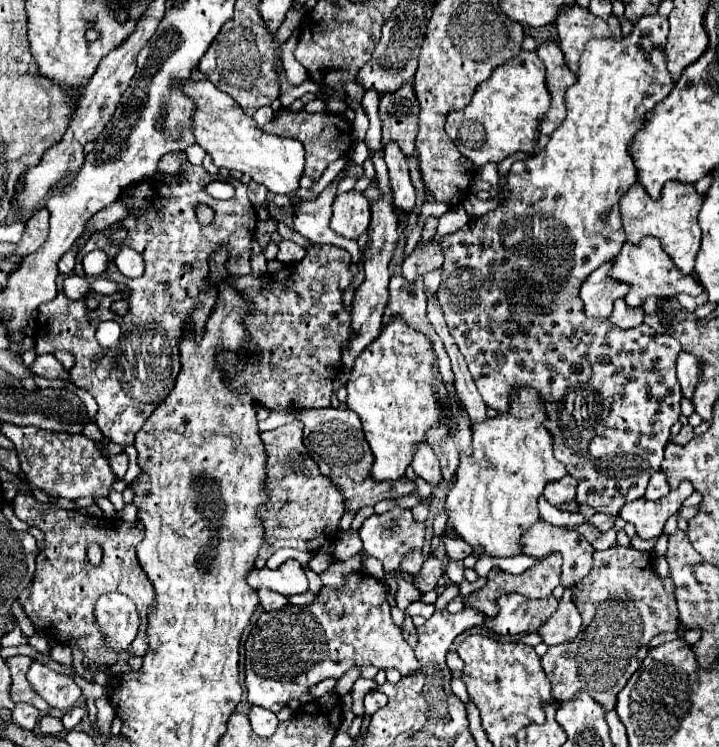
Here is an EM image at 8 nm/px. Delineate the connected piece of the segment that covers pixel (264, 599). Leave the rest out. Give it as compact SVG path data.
M257 590L257 594L259 594L259 600L261 600L263 610L267 610L267 612L281 610L281 608L285 608L285 606L291 604L283 594L277 594L273 590Z

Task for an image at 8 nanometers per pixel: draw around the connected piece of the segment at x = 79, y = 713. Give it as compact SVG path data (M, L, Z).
M75 706L75 708L71 708L67 714L63 714L61 722L63 722L65 730L73 730L73 728L81 722L83 714L85 714L85 710L83 710L83 708L77 708L77 706Z

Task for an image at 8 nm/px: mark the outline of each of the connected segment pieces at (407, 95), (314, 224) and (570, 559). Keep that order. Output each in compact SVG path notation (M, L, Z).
M405 82L399 90L381 98L379 116L383 120L383 142L395 140L399 148L411 156L419 130L419 104L413 82Z
M335 184L327 186L317 200L301 202L301 206L295 210L295 216L293 216L293 228L315 244L339 246L341 236L329 228L331 204L333 204L333 198L329 194L335 194Z
M540 520L523 534L521 538L521 546L523 546L523 554L531 554L537 558L545 558L551 553L559 553L563 558L563 576L561 576L561 584L565 588L577 584L579 580L583 580L592 569L593 554L595 549L582 535L577 531L567 531L560 527L551 526Z

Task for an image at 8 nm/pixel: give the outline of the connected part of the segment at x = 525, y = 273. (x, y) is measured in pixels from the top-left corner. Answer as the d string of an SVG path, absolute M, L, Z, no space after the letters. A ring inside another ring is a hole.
M645 16L641 18L641 22L637 22L637 26L633 26L633 32L621 40L591 40L589 46L585 48L585 54L581 56L581 62L579 62L579 72L577 72L577 82L567 90L565 94L565 100L567 100L567 116L563 120L563 124L553 132L549 144L545 146L543 152L535 154L531 160L521 160L521 162L515 162L509 170L509 176L507 176L507 184L509 184L509 198L499 204L495 210L487 212L485 216L477 218L477 220L469 220L463 228L459 228L457 232L449 232L445 236L439 236L439 248L443 252L443 280L441 280L441 290L437 290L437 298L439 298L439 304L443 308L443 316L445 316L445 322L449 326L449 332L451 336L455 338L457 346L459 346L459 352L463 354L467 366L469 366L469 372L485 400L485 404L497 412L507 412L509 410L509 404L511 404L511 394L513 394L513 388L535 388L539 390L541 394L541 402L545 406L545 428L551 432L553 436L553 448L555 448L555 458L559 462L565 464L567 472L577 478L577 502L579 504L589 504L595 508L595 512L607 512L607 514L613 514L617 516L619 514L619 508L631 500L637 500L645 494L645 488L647 488L647 482L651 478L653 472L657 472L661 468L661 460L663 460L663 448L669 440L669 430L671 426L679 420L679 402L683 398L681 394L681 386L679 386L679 380L677 380L677 374L675 374L675 364L677 364L677 356L679 352L683 350L681 348L681 342L677 342L671 334L659 334L655 332L651 326L647 324L641 324L641 326L635 326L635 328L629 328L629 330L623 330L619 326L613 326L609 318L589 318L585 314L585 308L581 304L581 298L579 298L579 288L581 288L581 282L597 268L601 266L603 262L607 260L613 260L623 244L627 242L627 234L623 232L623 222L621 222L621 210L619 210L619 200L621 196L629 190L629 186L633 182L637 182L637 168L633 164L633 158L629 154L629 144L633 142L633 136L637 134L637 130L641 130L641 126L645 126L647 122L647 114L673 90L675 82L667 70L667 58L665 58L665 44L667 44L667 34L669 34L669 24L667 24L667 18L663 16ZM523 280L533 280L541 290L537 292L535 298L529 298L527 300L527 306L531 306L535 312L539 314L533 314L533 322L527 324L523 330L519 328L519 324L515 322L513 318L513 310L511 310L511 298L515 292L519 290L525 290L525 286L519 286L515 282L523 282ZM553 406L559 406L559 408L569 408L575 418L589 418L589 446L585 446L585 454L577 454L577 450L573 450L573 446L565 446L565 434L561 434L561 426L557 426L557 414L553 414Z

